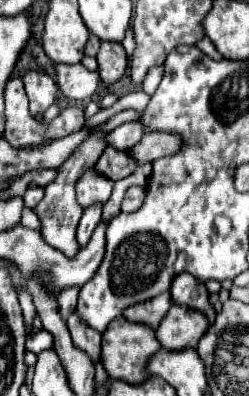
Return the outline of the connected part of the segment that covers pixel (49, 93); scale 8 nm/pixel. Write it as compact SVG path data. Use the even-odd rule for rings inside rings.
M28 72L22 80L29 98L31 115L35 118L38 114L44 114L54 104L56 98L54 80L42 72Z

